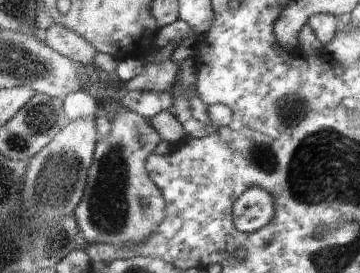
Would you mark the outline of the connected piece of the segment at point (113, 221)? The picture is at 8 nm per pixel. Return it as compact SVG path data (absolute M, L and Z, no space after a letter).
M118 110L115 114L111 115L111 131L107 139L104 139L104 142L98 142L95 151L93 154L92 166L87 172L87 183L84 187L83 197L81 203L76 207L74 211L75 221L80 231L81 238L83 242L95 243L102 241L102 243L112 243L114 247L128 247L128 245L142 243L144 239L148 239L148 235L152 235L154 231L160 226L162 220L165 217L165 200L161 195L161 192L158 190L158 187L150 180L148 173L146 172L146 159L154 152L156 147L163 141L160 138L160 135L156 132L156 129L151 125L151 119L146 119L138 113L129 111L129 110Z

